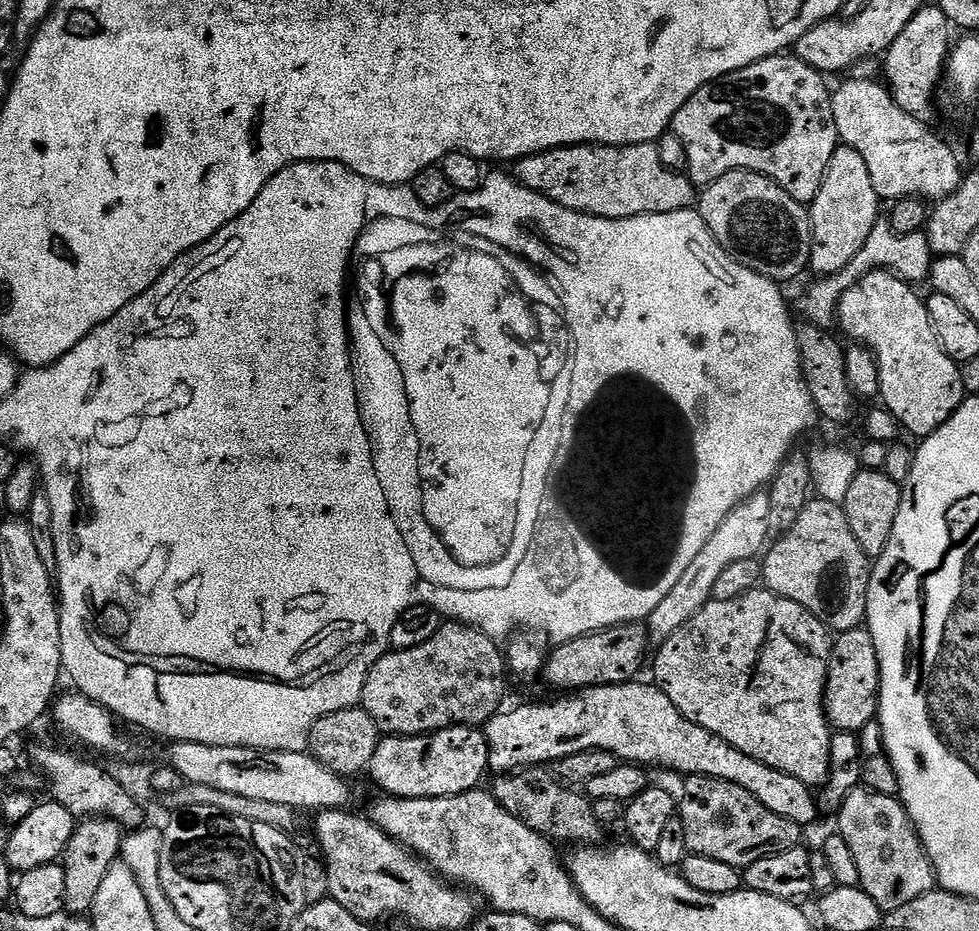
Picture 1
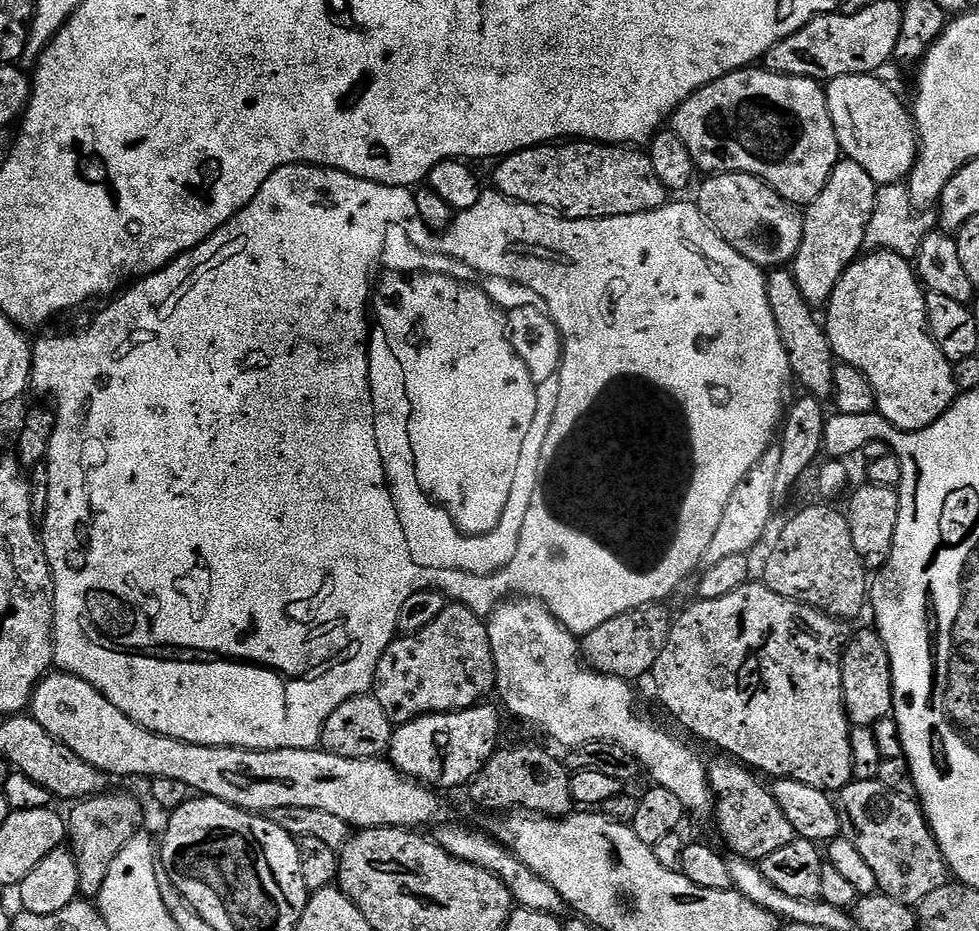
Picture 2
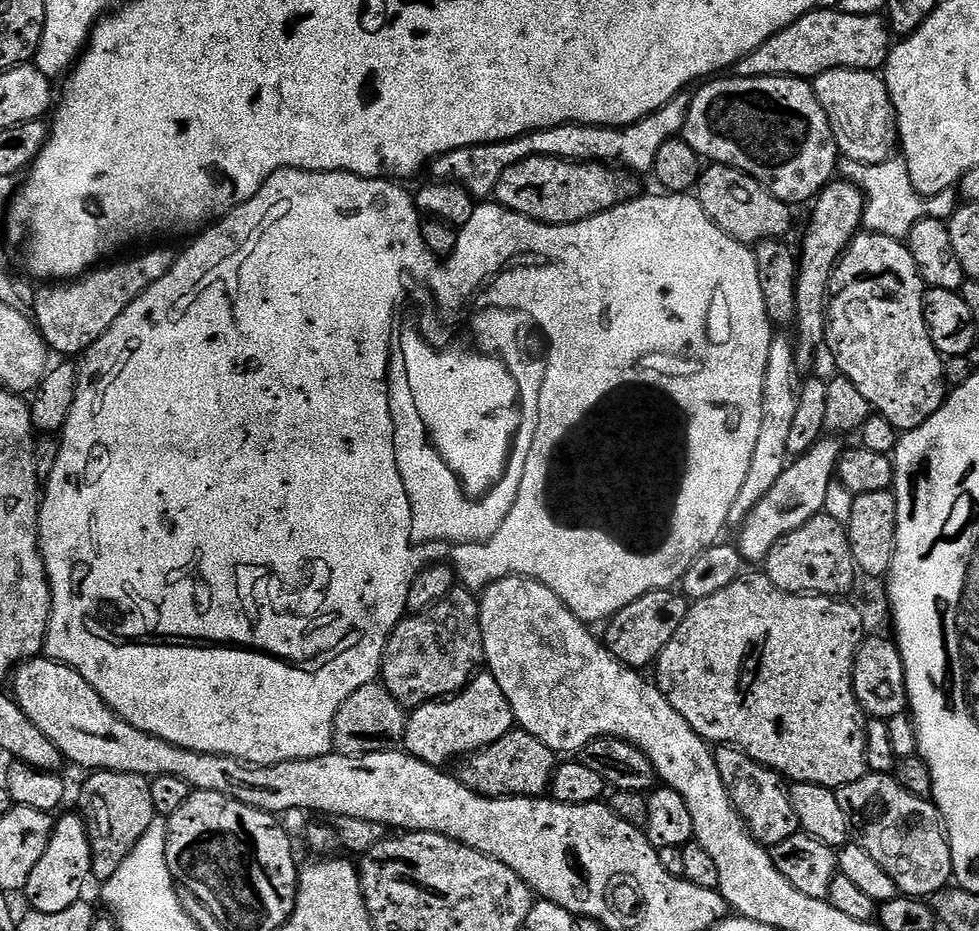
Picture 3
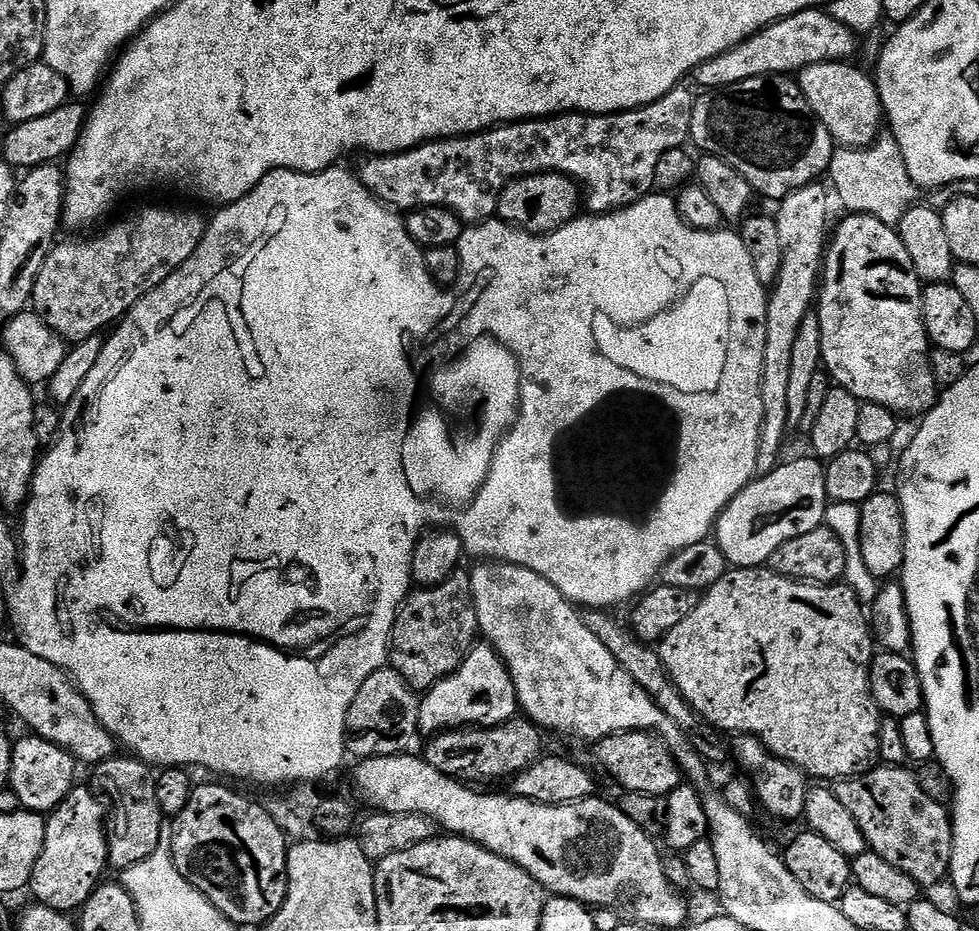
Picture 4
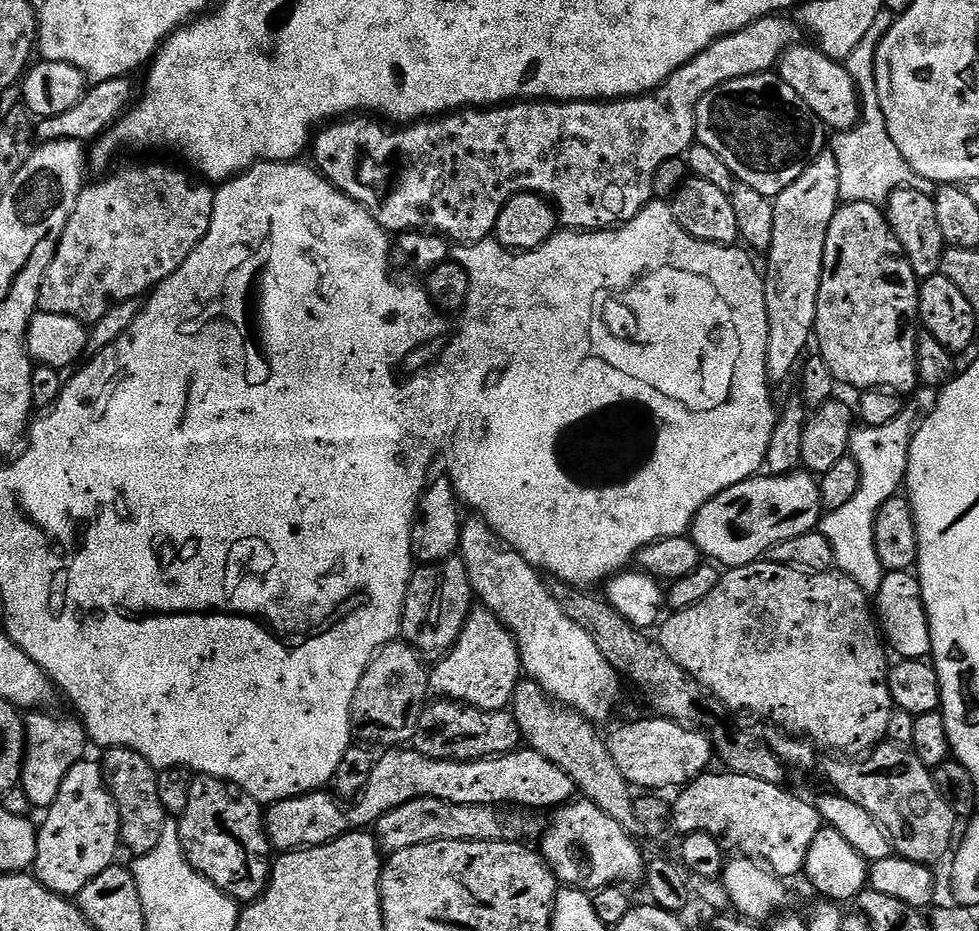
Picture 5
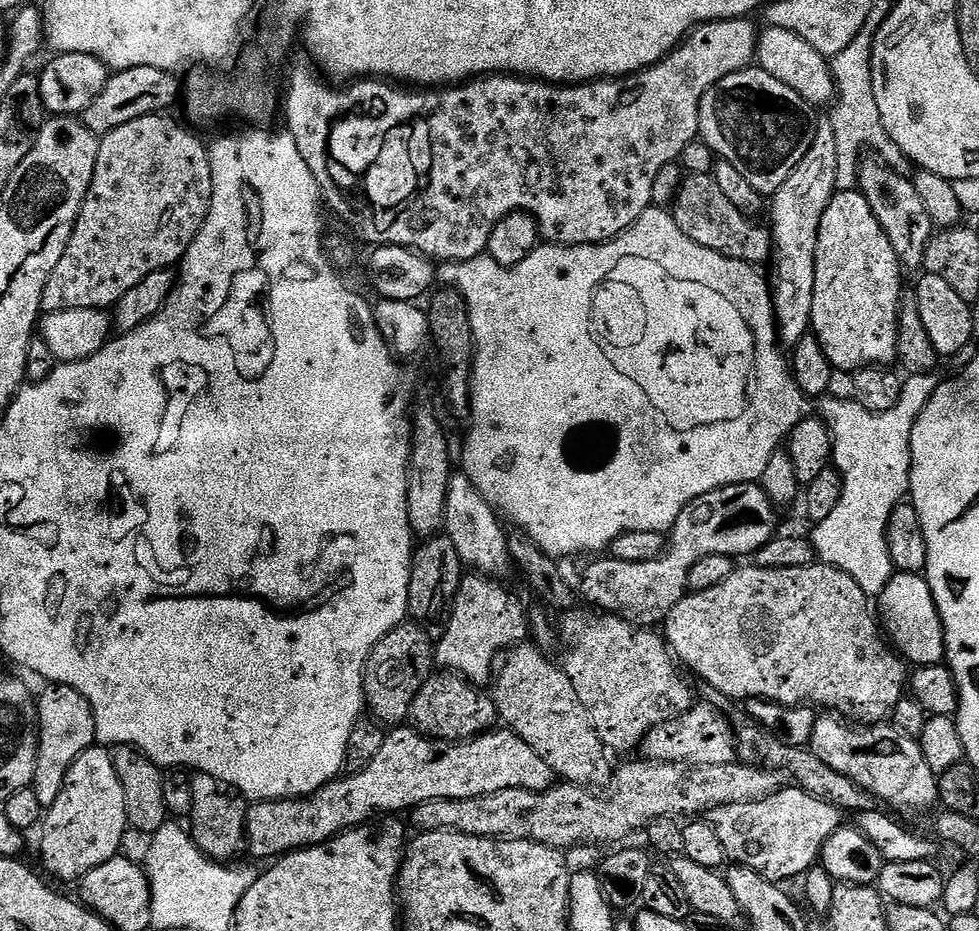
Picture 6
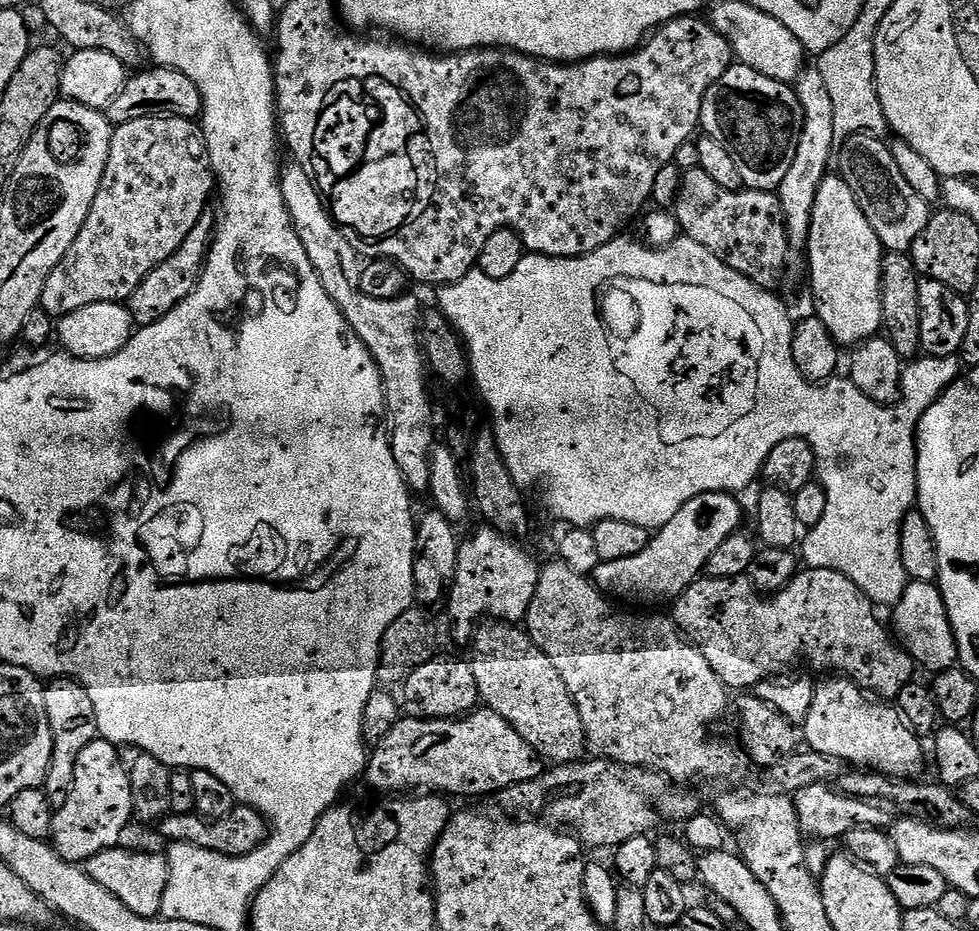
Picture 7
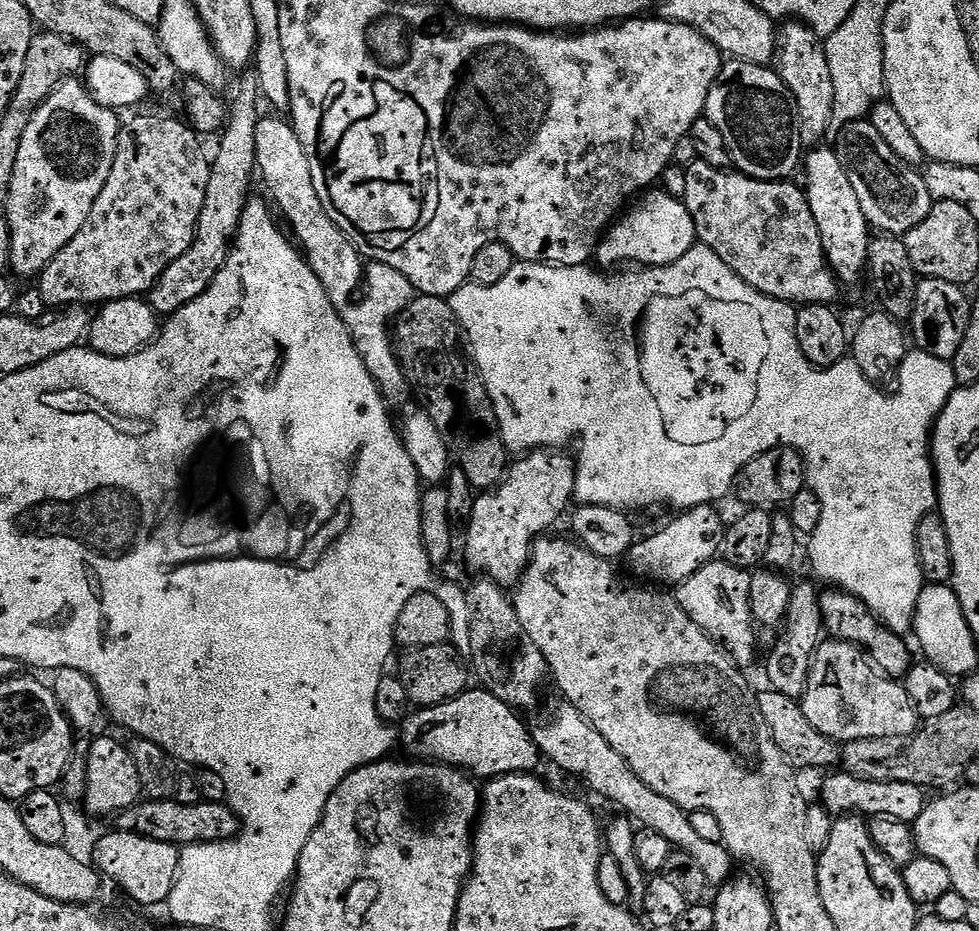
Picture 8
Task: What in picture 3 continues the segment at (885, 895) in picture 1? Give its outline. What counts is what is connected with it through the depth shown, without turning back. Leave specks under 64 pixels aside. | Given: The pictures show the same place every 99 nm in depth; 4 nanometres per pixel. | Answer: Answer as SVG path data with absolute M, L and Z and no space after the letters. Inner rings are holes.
M869 774L858 778L858 782L850 782L835 789L835 793L842 810L846 810L852 820L862 850L866 850L866 854L870 854L870 858L874 858L874 862L878 862L878 866L882 866L882 870L886 870L890 878L894 878L899 893L913 898L931 898L953 883L948 833L944 831L944 821L931 799L910 794L910 790L903 788L892 774Z

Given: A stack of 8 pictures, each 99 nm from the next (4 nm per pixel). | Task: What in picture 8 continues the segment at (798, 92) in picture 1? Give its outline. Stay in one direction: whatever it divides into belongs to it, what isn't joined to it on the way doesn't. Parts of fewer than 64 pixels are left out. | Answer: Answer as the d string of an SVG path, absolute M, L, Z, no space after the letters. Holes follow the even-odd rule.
M729 59L727 63L721 67L718 78L716 79L716 85L710 90L708 95L708 106L706 109L706 118L714 126L718 126L718 131L722 133L722 138L726 138L726 146L730 150L732 155L732 163L739 171L743 172L746 176L752 176L756 180L782 180L787 181L788 176L792 171L799 169L802 164L802 145L800 142L800 131L796 125L796 99L790 94L790 90L784 84L784 79L781 78L779 71L773 70L771 67L762 64L751 64L745 60Z

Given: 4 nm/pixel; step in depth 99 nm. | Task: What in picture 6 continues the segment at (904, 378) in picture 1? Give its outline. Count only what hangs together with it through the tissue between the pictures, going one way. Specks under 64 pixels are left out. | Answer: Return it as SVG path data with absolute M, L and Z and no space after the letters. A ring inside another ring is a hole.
M853 190L851 192L837 191L833 196L830 206L826 206L826 214L822 214L822 226L818 226L818 250L814 262L814 310L812 311L811 335L826 350L826 358L830 358L833 369L837 373L849 372L855 374L862 368L873 366L888 366L896 360L896 347L898 346L898 318L900 317L900 272L902 265L898 254L894 254L894 246L890 246L890 238L886 238L886 230L878 226L878 218L874 218L874 210L870 210L870 202L866 202L863 192Z

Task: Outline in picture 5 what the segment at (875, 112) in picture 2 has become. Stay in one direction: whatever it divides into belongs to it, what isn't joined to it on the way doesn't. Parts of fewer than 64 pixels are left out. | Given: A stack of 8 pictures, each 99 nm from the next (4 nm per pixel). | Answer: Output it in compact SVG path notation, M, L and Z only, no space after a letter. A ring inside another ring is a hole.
M797 42L786 49L778 61L778 74L782 82L792 87L794 94L810 106L821 124L832 130L847 130L860 119L860 96L856 93L856 84L841 61L831 60L819 47L808 44Z

